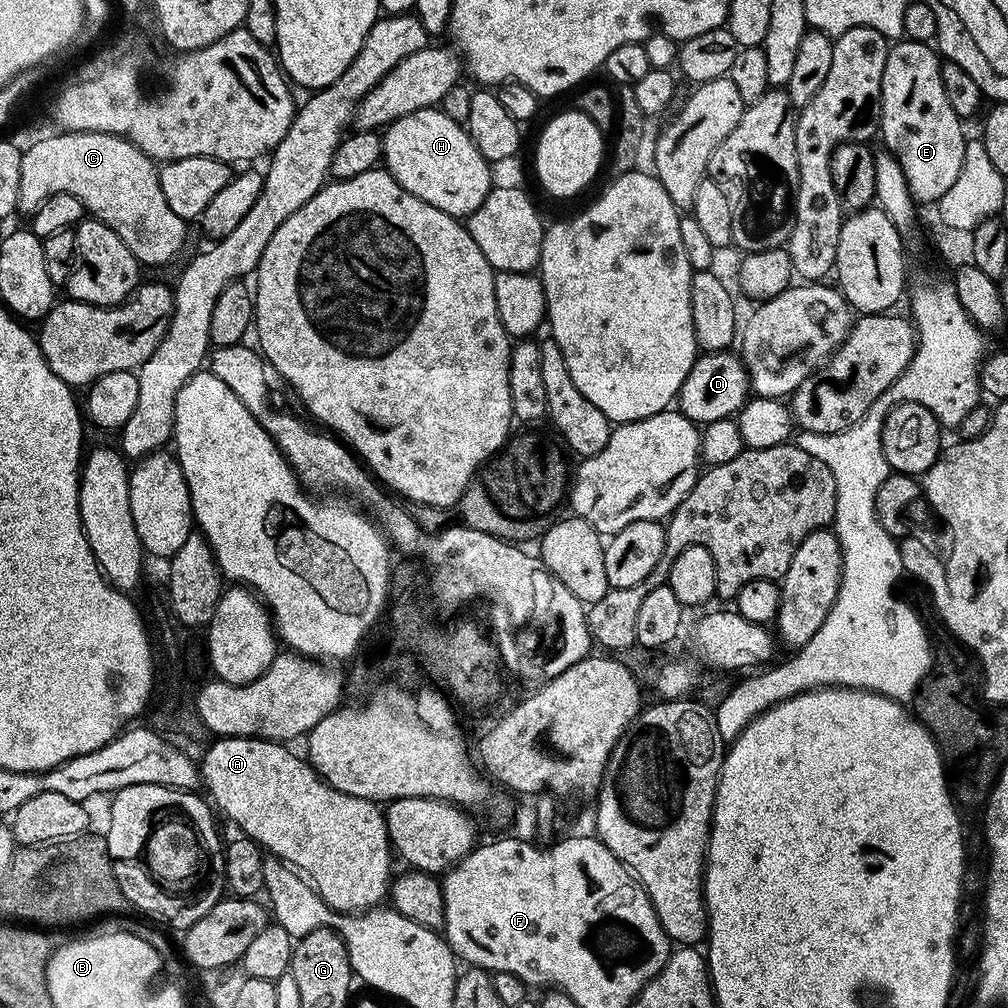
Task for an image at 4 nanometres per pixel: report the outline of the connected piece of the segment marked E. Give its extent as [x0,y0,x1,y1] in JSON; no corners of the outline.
[878,38,966,205]

